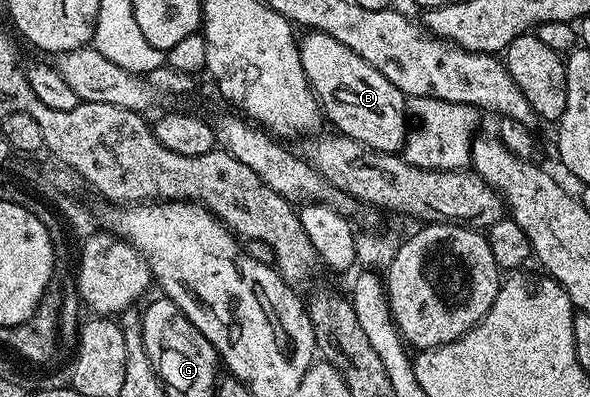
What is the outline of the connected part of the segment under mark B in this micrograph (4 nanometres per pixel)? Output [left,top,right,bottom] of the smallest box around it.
[298,31,408,154]

